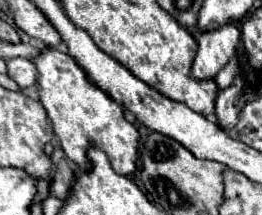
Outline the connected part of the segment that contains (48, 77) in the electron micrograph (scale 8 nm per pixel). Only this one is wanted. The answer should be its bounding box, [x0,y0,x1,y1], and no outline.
[34,46,138,174]

